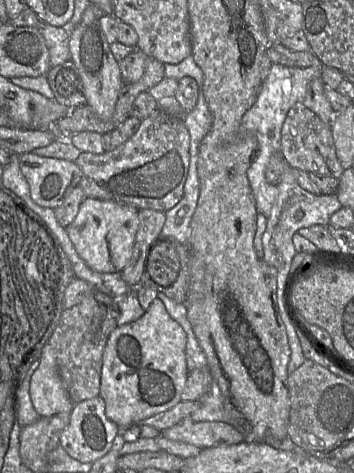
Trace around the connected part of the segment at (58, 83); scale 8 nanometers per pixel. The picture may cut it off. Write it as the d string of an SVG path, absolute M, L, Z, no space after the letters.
M69 60L51 69L46 74L55 100L60 104L74 109L85 106L86 98L82 92L82 81L74 63Z

